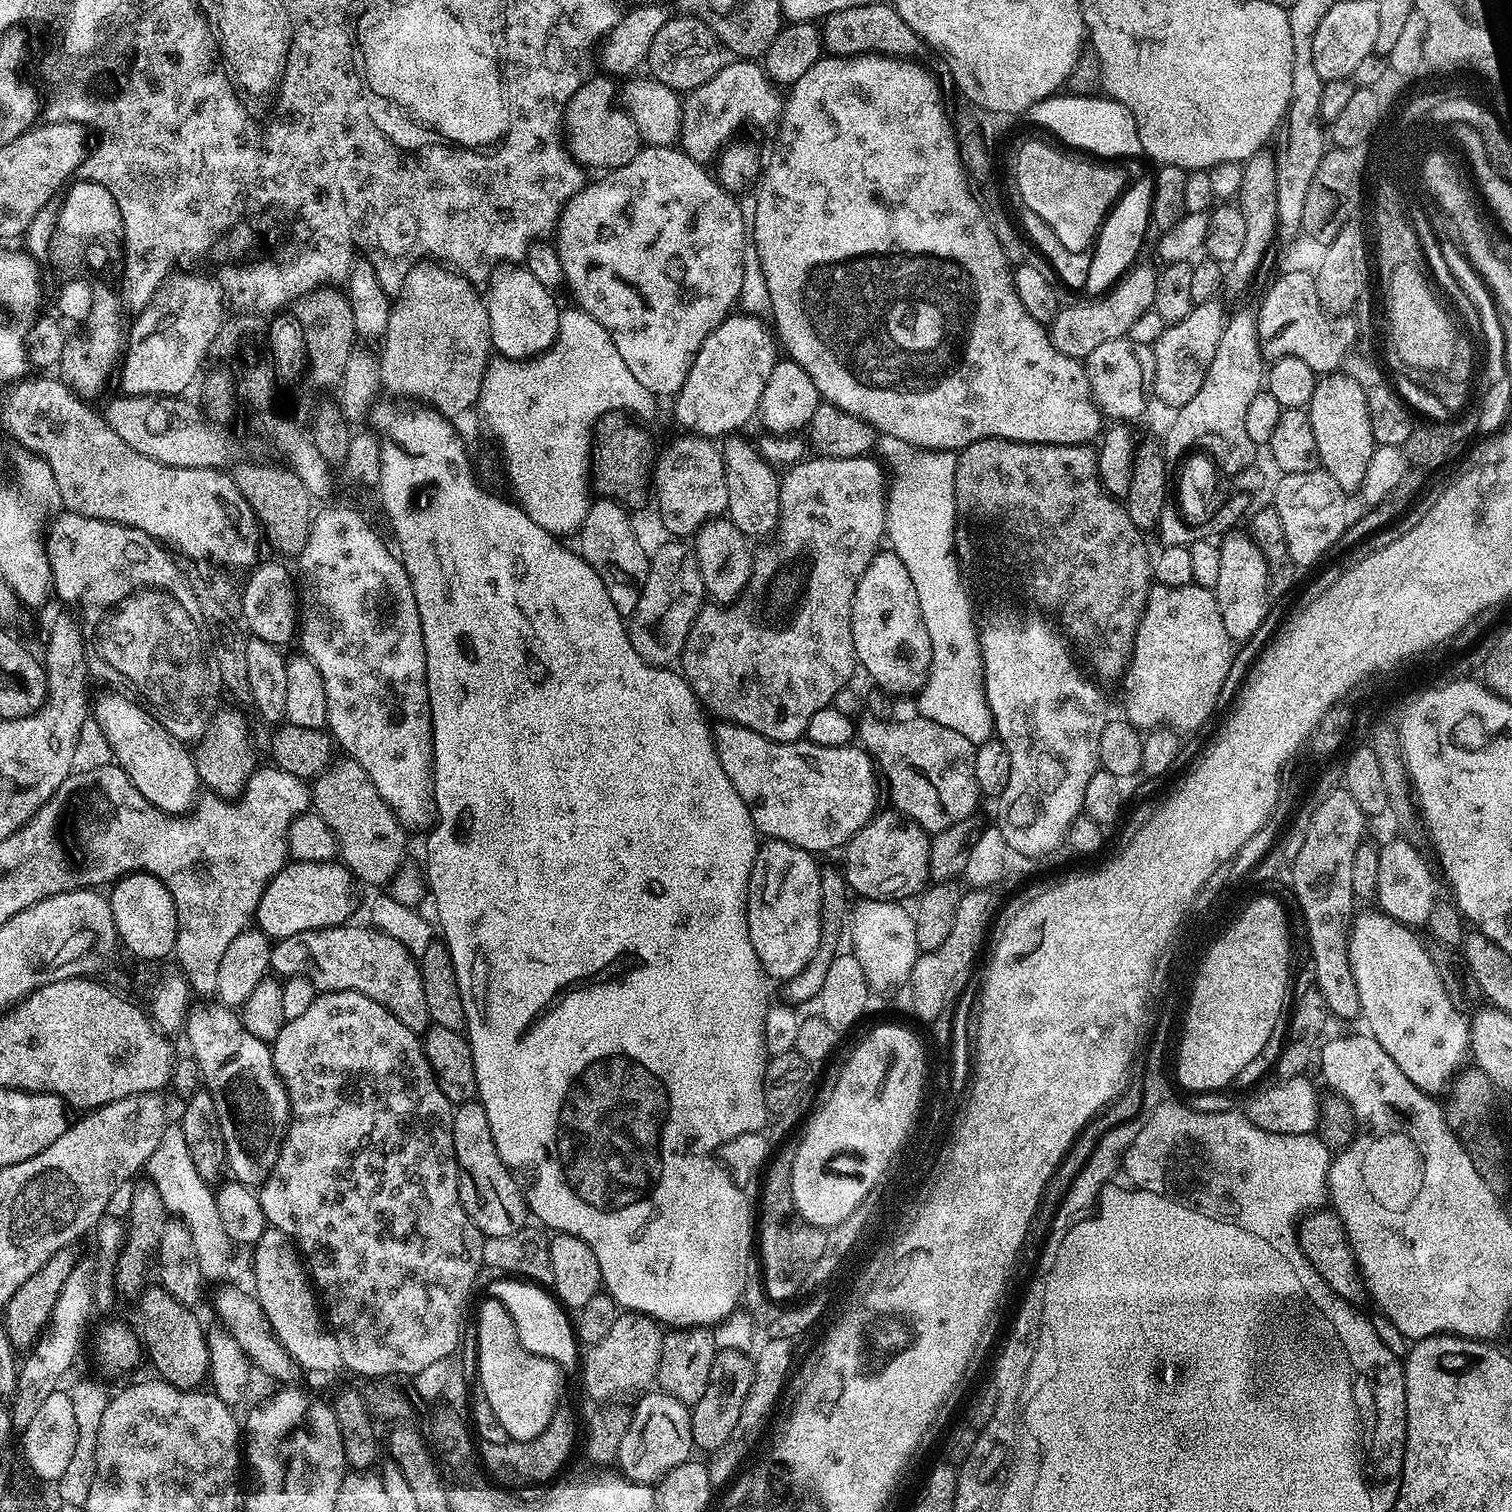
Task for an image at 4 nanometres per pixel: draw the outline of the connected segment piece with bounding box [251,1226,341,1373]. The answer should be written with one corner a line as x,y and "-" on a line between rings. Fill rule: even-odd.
269,1226
262,1238
258,1238
251,1252
252,1276
256,1279
254,1295
281,1346
296,1359
305,1373
332,1372
335,1368
339,1369
340,1351
336,1334
322,1323
322,1308
318,1303
310,1273
291,1238
282,1234
282,1230

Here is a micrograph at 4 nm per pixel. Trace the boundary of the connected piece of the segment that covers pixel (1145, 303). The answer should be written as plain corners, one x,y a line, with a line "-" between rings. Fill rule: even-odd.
1137,265
1115,282
1103,295
1084,298
1071,308
1061,307
1056,317
1050,322
1050,337
1054,347
1070,358
1083,361
1102,342
1114,342
1125,339
1130,326
1142,314
1153,311
1154,290
1156,289
1157,269

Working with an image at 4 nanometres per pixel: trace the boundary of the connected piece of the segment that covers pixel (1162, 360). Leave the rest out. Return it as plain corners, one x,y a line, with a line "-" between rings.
1213,298
1193,304
1186,318
1167,325
1162,338
1151,345
1154,371
1150,377
1150,388
1155,399
1157,396
1162,403
1169,404
1169,409
1175,410
1190,402
1190,398
1202,390
1202,382
1206,382
1206,370
1210,370
1210,362
1214,362
1218,338
1222,338
1226,323
1226,311
1218,301

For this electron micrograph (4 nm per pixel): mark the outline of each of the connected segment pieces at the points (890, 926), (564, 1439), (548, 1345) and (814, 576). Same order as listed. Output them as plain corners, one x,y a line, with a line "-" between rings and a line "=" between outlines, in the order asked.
861,899
859,903
860,905
856,909
853,907
850,912
851,951
858,958
858,962
862,962
862,970
873,989
892,990
897,981
910,975
918,955
914,938
913,913
909,909
907,912
903,903
890,900
=
558,1406
542,1434
533,1440
509,1440
507,1444
490,1444
482,1452
482,1464
504,1484
540,1484
560,1472
576,1444
576,1420
565,1406
=
500,1276
492,1281
487,1292
493,1299
502,1301
510,1310
518,1330
519,1340
531,1353
546,1357
561,1369
568,1371
580,1360
578,1341
567,1311
541,1285
520,1278
=
817,455
813,458
814,460
808,459
801,459
785,471
788,473
783,473
780,482
780,522
778,525
780,544
774,548
764,548
761,552
759,549
755,553
752,561
751,594
745,595
743,599
731,606
721,606
715,602
705,603
696,616
696,620
690,626
690,634
686,638
682,653
683,679
687,680
689,689
709,713
717,712
717,717
720,720
731,720
734,724
746,726
766,738
778,741
779,744
788,744
792,740
801,739
807,733
810,718
814,718
814,714
818,714
818,710
829,707
835,701
836,694
853,683
852,675
858,672
854,634
852,633
854,592
866,566
870,566
870,562
877,552
881,551
888,523
884,472
880,469
879,462
881,463
881,461
879,459
872,460
871,455
848,458

